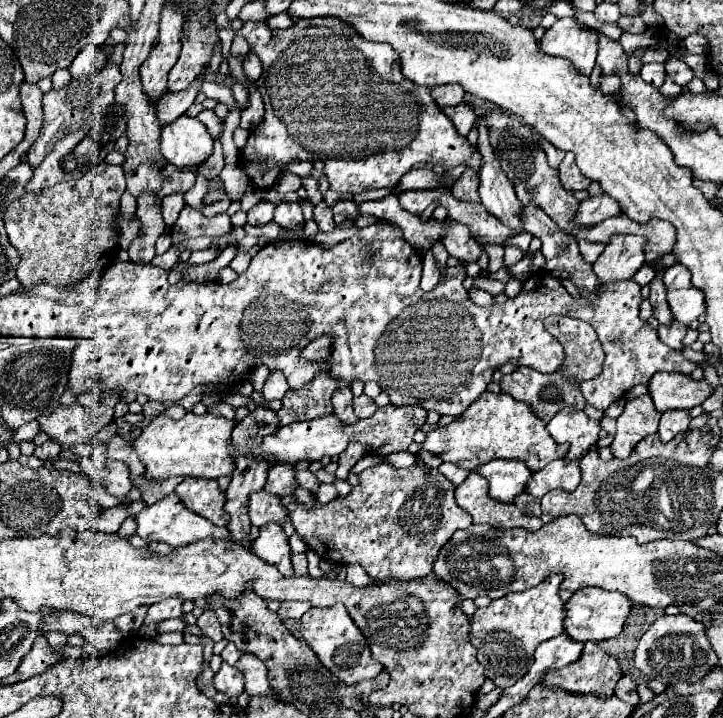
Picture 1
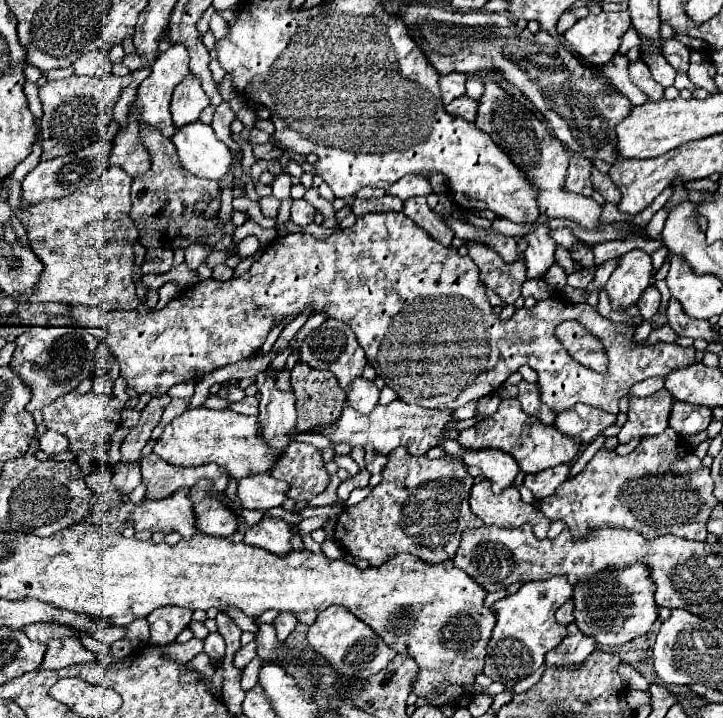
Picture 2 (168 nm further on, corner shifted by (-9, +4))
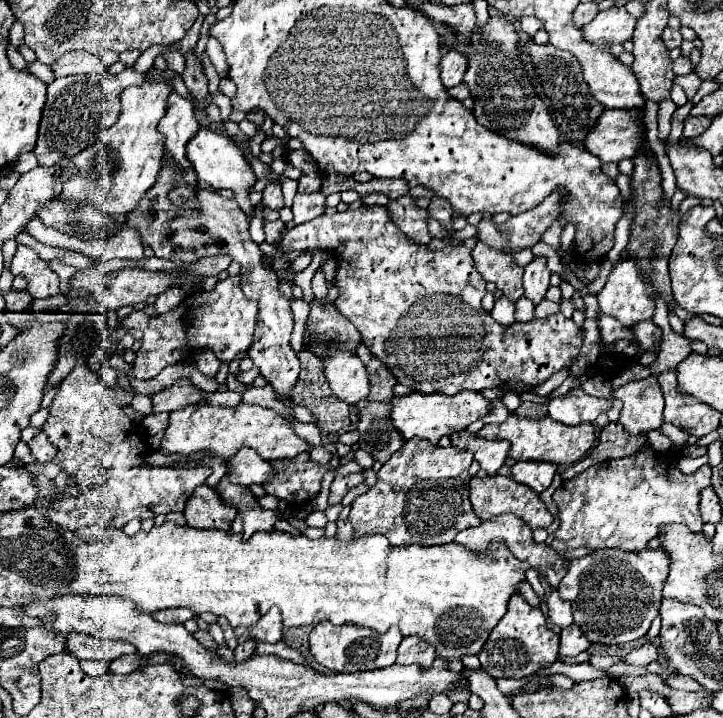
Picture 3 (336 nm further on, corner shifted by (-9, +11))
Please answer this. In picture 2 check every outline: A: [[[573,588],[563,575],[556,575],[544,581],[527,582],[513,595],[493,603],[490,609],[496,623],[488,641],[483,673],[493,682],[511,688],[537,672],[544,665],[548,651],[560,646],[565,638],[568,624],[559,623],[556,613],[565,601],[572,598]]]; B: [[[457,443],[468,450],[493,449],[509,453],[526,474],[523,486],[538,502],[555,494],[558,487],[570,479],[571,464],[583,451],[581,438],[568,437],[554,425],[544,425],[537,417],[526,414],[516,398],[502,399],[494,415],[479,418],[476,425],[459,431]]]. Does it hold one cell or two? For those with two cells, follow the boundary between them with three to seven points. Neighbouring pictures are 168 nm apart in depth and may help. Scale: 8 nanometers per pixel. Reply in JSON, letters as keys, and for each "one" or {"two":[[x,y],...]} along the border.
{"A":"one","B":{"two":[[570,464],[556,464],[526,474]]}}

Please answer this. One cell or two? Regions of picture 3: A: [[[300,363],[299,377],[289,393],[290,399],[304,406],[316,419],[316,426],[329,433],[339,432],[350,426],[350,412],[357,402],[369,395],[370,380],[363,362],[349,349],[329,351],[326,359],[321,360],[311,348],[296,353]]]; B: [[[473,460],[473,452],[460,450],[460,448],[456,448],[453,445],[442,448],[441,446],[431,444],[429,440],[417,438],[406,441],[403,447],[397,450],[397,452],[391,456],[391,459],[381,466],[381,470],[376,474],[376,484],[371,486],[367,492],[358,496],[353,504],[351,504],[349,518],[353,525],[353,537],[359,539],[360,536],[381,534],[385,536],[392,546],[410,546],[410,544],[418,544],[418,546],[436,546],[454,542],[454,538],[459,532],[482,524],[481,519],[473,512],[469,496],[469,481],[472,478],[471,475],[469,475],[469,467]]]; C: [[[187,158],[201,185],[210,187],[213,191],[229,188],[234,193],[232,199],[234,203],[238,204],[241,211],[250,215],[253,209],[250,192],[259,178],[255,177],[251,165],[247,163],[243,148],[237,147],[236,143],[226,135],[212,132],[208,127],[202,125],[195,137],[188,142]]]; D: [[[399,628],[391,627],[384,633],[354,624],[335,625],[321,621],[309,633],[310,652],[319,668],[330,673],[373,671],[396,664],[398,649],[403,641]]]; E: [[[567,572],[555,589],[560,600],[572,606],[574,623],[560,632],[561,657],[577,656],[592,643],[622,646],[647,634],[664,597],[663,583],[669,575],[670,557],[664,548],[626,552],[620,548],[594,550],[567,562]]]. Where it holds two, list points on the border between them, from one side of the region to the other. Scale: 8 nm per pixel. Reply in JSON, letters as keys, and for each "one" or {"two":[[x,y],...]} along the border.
{"A":{"two":[[322,360],[322,371],[328,387],[339,399],[351,407]]},"B":"one","C":"one","D":"one","E":{"two":[[573,623],[584,633],[591,643]]}}

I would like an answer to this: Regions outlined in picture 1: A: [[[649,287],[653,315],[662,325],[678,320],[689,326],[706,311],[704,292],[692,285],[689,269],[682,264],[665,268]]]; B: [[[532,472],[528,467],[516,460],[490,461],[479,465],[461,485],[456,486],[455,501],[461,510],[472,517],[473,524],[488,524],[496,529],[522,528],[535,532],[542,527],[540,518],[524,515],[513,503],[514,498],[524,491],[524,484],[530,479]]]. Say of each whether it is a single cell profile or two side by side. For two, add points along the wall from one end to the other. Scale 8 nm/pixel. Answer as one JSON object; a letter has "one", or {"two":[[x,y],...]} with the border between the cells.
{"A":{"two":[[663,274],[661,280],[665,287],[667,303],[671,315],[675,319]]},"B":{"two":[[474,472],[477,472],[487,482],[487,492],[495,500],[512,502]]}}

